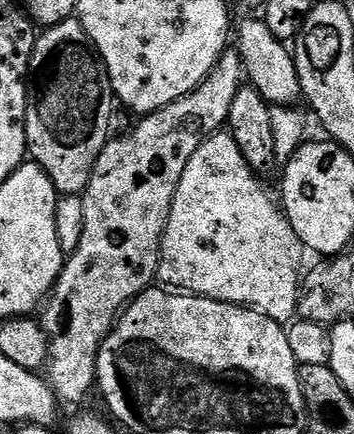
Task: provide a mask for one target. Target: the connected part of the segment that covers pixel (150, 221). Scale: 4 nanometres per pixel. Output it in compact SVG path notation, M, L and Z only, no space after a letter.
M226 49L215 68L211 68L207 80L203 80L195 92L144 115L130 134L122 138L110 137L103 152L99 152L99 160L95 160L91 180L83 195L83 236L79 248L66 257L59 280L39 314L40 324L49 337L47 381L58 403L77 406L88 396L89 389L94 389L97 357L103 340L113 331L121 311L144 290L150 289L157 278L161 241L171 216L177 185L183 180L183 168L187 168L187 160L199 152L201 145L228 123L235 92L239 92L245 81L243 60L236 49Z

